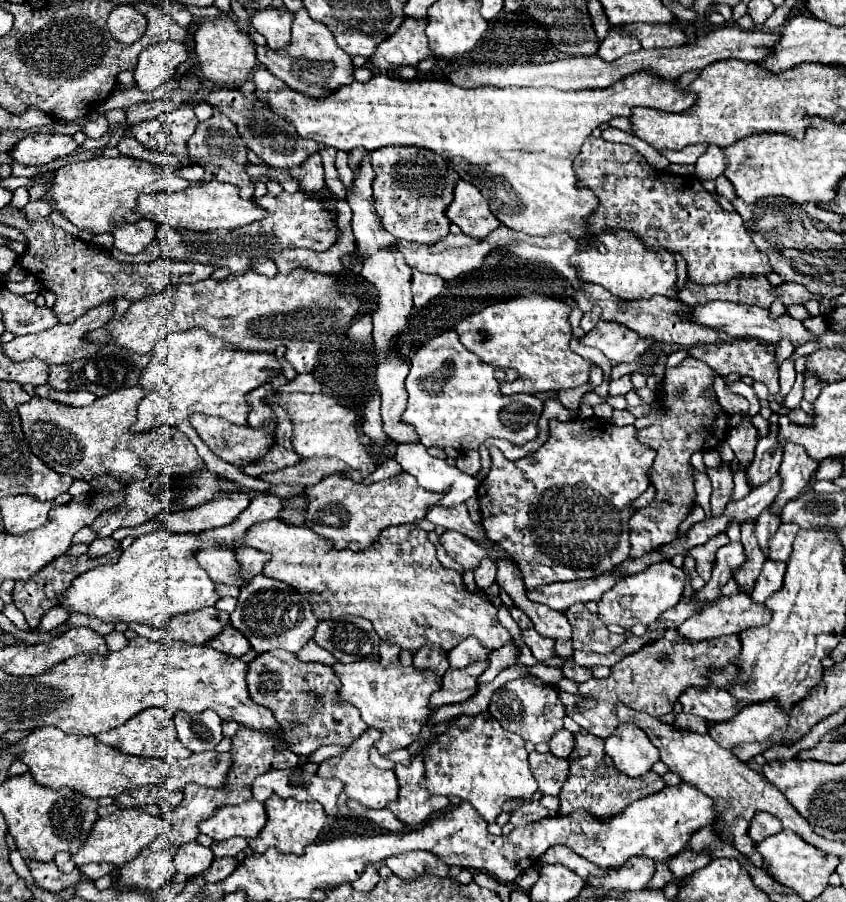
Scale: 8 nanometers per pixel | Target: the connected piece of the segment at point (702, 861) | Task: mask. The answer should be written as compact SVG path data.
M684 849L668 861L668 867L674 873L674 877L680 879L680 877L686 877L686 875L702 869L710 861L712 861L712 857L708 857L708 853L692 853L692 849Z

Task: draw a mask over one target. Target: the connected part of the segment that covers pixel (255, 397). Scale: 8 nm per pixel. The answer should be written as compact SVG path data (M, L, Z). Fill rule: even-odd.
M262 385L262 387L254 389L254 391L248 395L248 403L252 403L252 405L250 405L252 409L250 409L250 415L248 415L248 425L250 425L250 427L262 427L268 417L274 417L274 411L272 411L270 405L264 401L264 399L270 395L272 395L270 385Z

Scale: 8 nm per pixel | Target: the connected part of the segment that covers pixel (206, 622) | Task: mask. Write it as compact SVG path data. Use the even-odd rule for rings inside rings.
M206 607L180 617L172 617L166 631L172 639L180 639L190 645L204 645L208 639L216 637L228 623L228 613L218 611L216 607Z

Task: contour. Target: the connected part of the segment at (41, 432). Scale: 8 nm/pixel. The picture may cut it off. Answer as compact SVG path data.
M136 385L104 395L88 407L72 407L32 397L28 403L20 405L18 411L32 453L56 473L66 473L74 479L90 481L100 475L110 475L126 485L158 473L190 473L202 469L204 461L196 453L192 441L178 427L164 425L148 433L130 431L142 397L144 391Z

